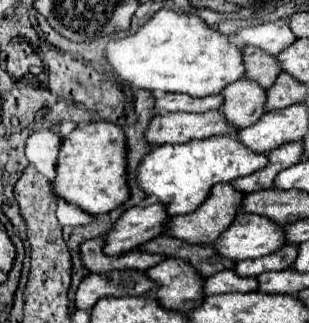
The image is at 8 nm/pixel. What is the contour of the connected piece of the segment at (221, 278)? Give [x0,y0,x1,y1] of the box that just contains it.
[203,269,257,295]

